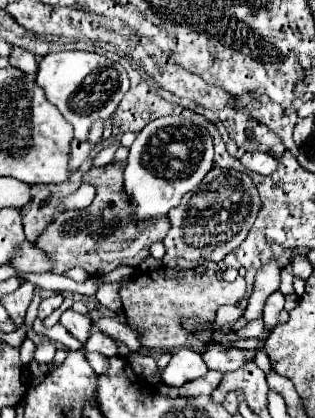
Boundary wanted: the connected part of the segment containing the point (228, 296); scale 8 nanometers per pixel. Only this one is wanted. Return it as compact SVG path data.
M206 263L206 275L198 277L192 269L180 271L180 277L172 269L158 269L140 273L138 277L124 281L120 289L120 297L124 303L124 315L132 329L138 331L140 343L148 349L172 349L182 347L188 339L194 337L190 329L182 325L182 319L194 319L202 323L212 323L216 319L216 311L222 305L238 303L246 293L244 277L238 277L234 283L218 281L214 271L216 263Z

